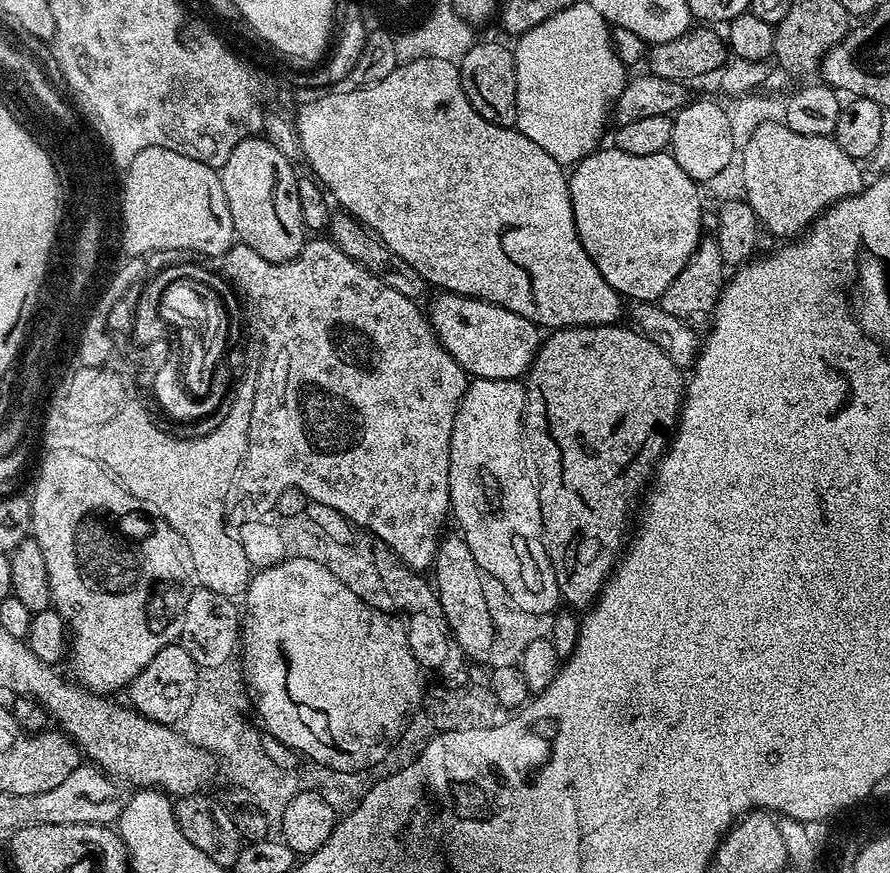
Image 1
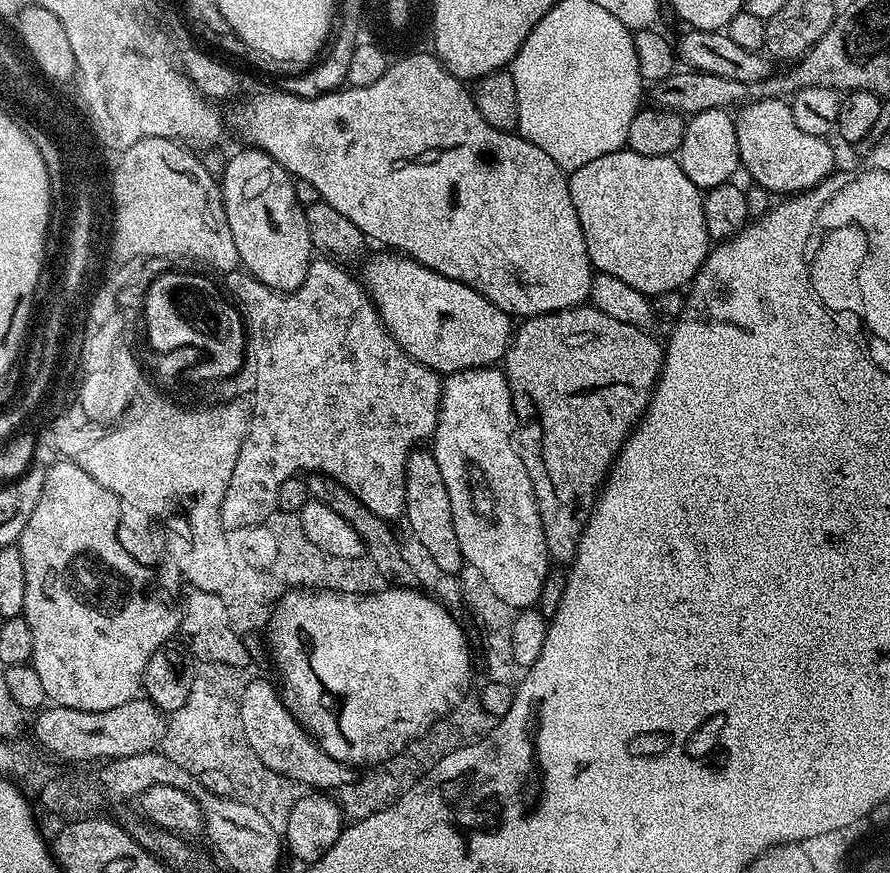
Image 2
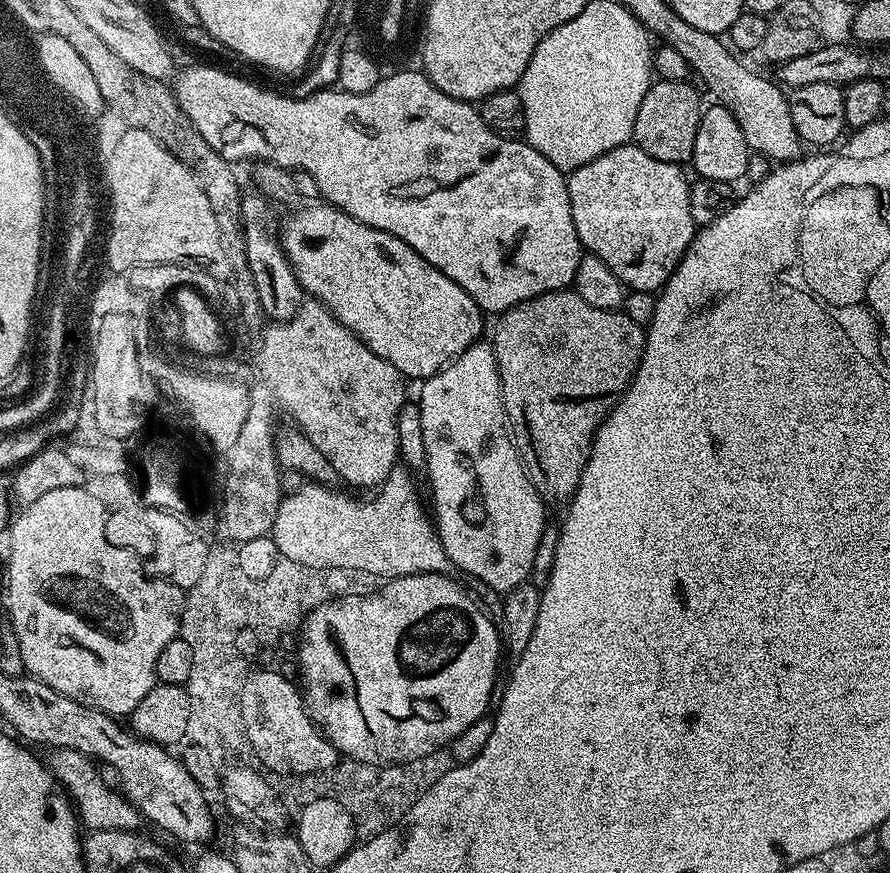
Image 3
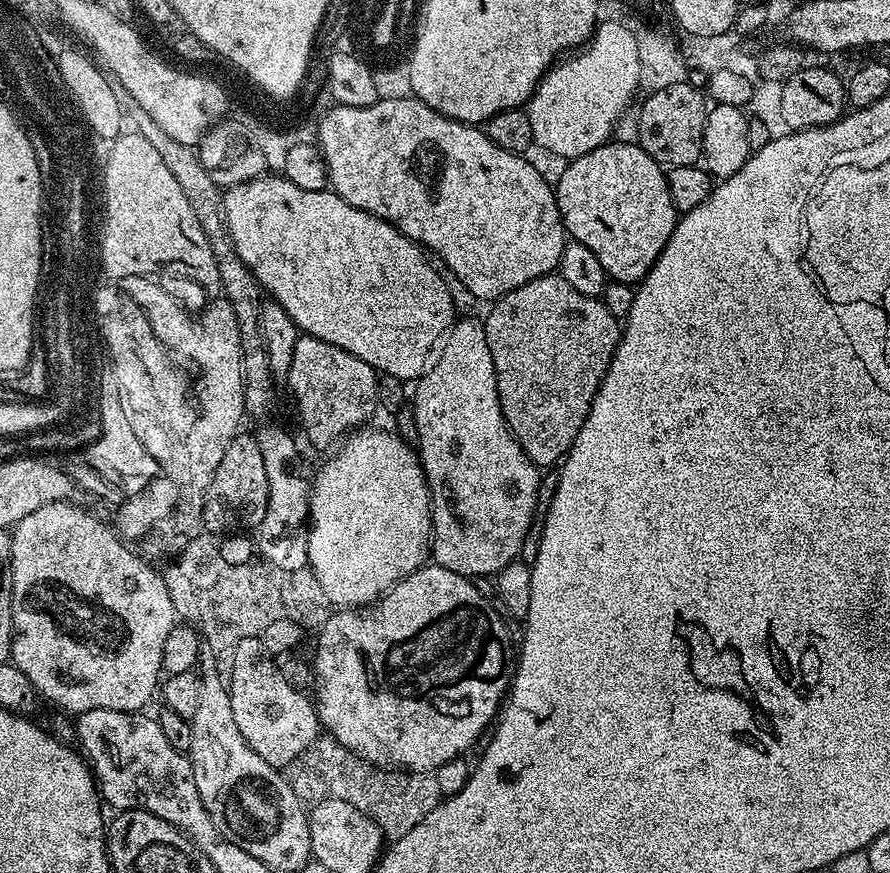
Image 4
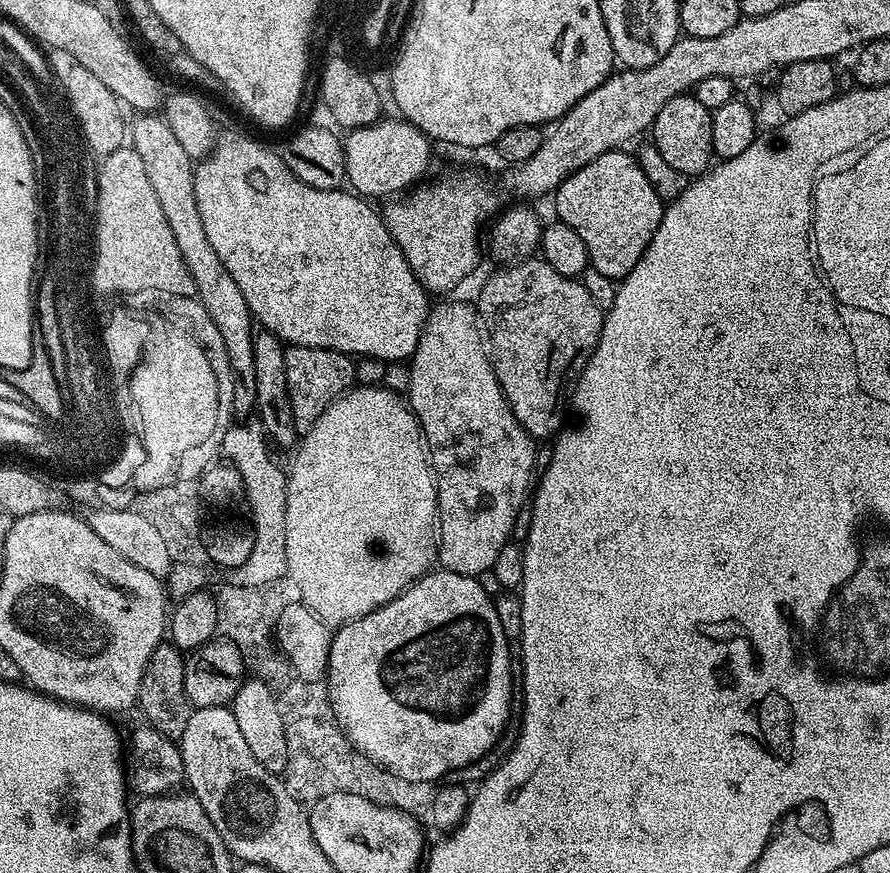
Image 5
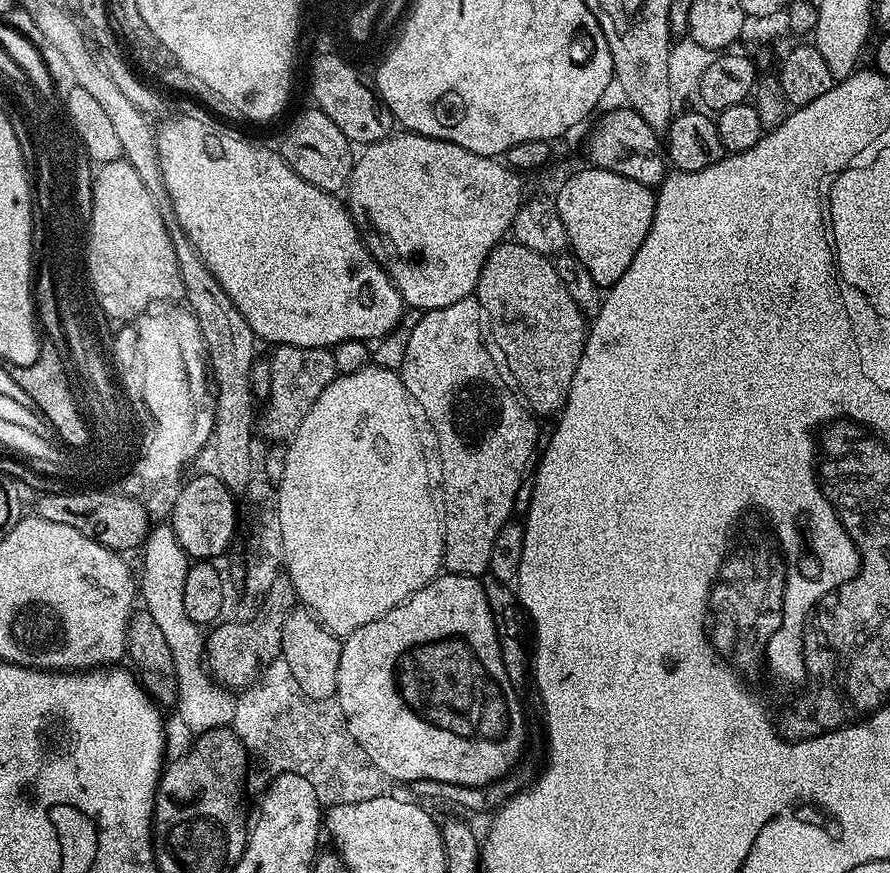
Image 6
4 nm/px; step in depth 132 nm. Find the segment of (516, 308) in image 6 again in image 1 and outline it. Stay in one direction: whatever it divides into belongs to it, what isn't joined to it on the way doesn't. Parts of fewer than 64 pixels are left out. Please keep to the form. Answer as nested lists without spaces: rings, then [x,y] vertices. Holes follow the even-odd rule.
[[[619,323],[593,324],[587,328],[558,328],[549,331],[543,337],[534,362],[528,368],[526,379],[523,381],[524,438],[527,451],[530,453],[531,463],[534,465],[535,475],[538,477],[544,545],[546,546],[546,554],[550,558],[550,566],[554,570],[554,578],[558,582],[560,599],[573,610],[591,608],[596,603],[596,597],[604,588],[604,583],[612,575],[626,547],[624,531],[628,528],[628,511],[631,510],[636,495],[638,495],[638,500],[641,493],[645,491],[656,465],[660,463],[660,458],[670,443],[670,433],[678,423],[686,391],[685,373],[665,352],[658,350],[658,346],[654,346],[654,342],[650,342],[650,338],[646,338],[636,331],[635,327],[620,327]]]

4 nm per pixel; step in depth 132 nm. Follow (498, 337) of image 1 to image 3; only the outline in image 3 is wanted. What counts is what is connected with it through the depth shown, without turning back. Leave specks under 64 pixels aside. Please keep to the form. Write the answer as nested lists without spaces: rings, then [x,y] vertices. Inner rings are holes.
[[[327,202],[309,203],[307,206],[303,206],[296,212],[291,213],[287,218],[289,219],[288,228],[286,224],[280,238],[280,244],[284,248],[284,252],[292,264],[293,272],[305,293],[309,297],[319,300],[321,304],[326,305],[342,322],[342,326],[350,329],[367,348],[374,350],[374,354],[378,354],[378,358],[386,358],[386,362],[390,362],[390,366],[398,369],[409,381],[423,382],[429,380],[435,372],[442,371],[451,360],[457,360],[471,344],[477,343],[483,337],[480,335],[484,332],[486,316],[474,302],[474,298],[470,298],[470,294],[466,294],[466,290],[462,290],[462,286],[458,286],[458,282],[446,278],[446,274],[442,274],[442,270],[430,266],[406,242],[402,242],[382,230],[371,228],[354,218],[350,218],[350,214],[346,214],[341,208],[332,207]]]

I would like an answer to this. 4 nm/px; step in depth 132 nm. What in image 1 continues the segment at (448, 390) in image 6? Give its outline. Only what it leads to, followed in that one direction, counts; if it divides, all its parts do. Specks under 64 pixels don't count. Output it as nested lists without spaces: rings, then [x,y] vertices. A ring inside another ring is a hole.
[[[476,378],[469,383],[456,411],[454,430],[450,434],[448,481],[451,515],[454,520],[456,516],[456,524],[461,529],[456,528],[462,533],[482,573],[498,578],[498,582],[502,582],[502,586],[510,590],[510,598],[514,598],[514,602],[518,602],[522,610],[530,610],[530,614],[555,613],[561,607],[562,601],[544,545],[538,484],[526,463],[524,386],[520,380]]]

